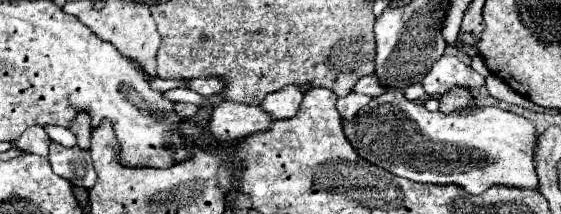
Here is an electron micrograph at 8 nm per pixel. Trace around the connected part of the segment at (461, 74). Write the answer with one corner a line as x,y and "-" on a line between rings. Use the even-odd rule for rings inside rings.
440,57
430,73
422,81
424,91
428,95
442,95
454,85
464,85
468,89
478,89
484,85
484,77
476,73
472,67
462,63
458,57

